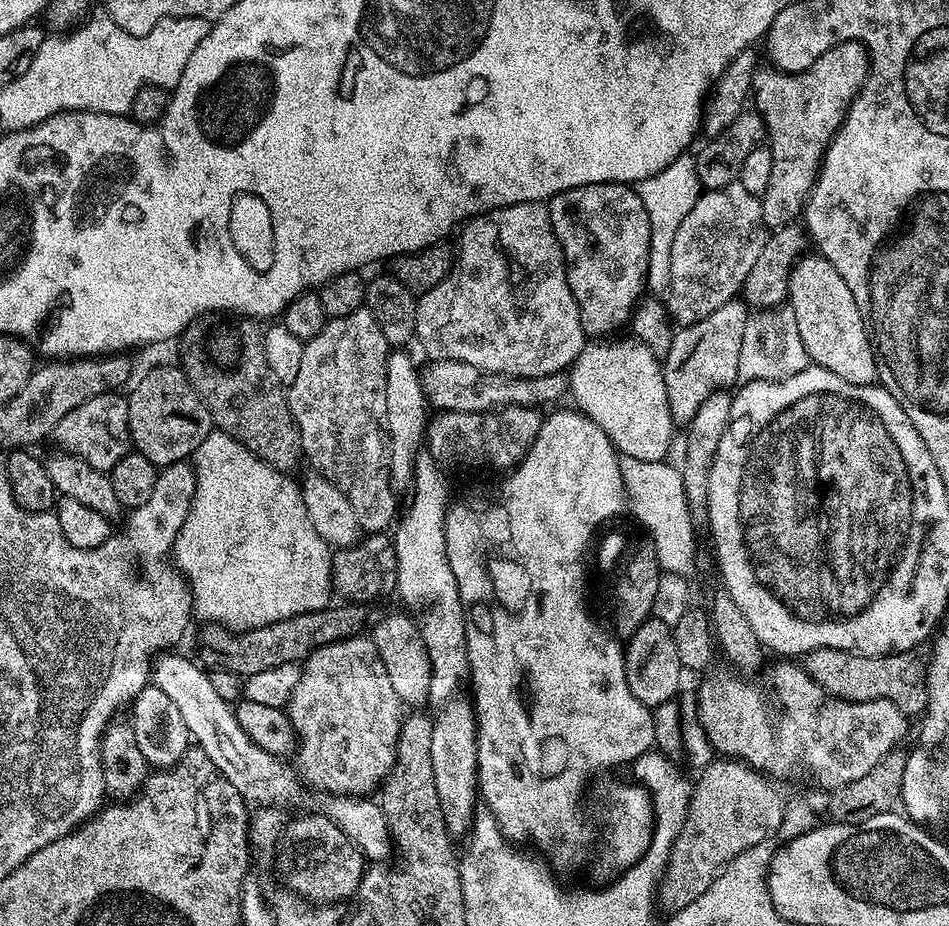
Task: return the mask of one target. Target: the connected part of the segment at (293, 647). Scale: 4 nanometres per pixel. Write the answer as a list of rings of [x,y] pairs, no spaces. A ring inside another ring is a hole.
[[[340,602],[337,608],[329,606],[306,614],[294,614],[290,618],[282,618],[282,622],[270,622],[245,632],[234,632],[221,624],[208,622],[200,632],[199,659],[209,669],[221,668],[241,678],[260,674],[262,670],[274,670],[274,666],[300,664],[308,659],[311,652],[317,652],[322,646],[359,633],[368,616],[364,608],[367,607],[356,602]]]

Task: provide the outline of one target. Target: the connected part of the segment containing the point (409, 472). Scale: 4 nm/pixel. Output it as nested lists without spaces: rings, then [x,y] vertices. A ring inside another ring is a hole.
[[[392,350],[386,362],[386,418],[385,433],[388,445],[388,473],[393,491],[407,491],[412,485],[414,462],[423,449],[430,419],[424,387],[421,386],[420,370],[412,361],[408,350]]]

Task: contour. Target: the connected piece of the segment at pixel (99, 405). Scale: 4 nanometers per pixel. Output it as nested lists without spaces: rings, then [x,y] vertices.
[[[107,392],[82,402],[78,410],[70,410],[70,414],[66,414],[66,418],[54,426],[51,439],[56,440],[57,449],[72,452],[90,462],[90,466],[111,473],[112,467],[132,448],[127,399],[116,392]]]

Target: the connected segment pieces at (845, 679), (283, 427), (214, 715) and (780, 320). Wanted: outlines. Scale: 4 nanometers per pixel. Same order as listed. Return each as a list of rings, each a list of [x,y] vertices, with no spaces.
[[[819,648],[803,657],[802,667],[831,696],[854,702],[889,700],[902,710],[905,716],[916,718],[926,706],[926,674],[928,661],[920,650],[892,652],[889,656],[862,656],[859,652]]]
[[[210,312],[207,316],[197,316],[196,321],[185,332],[180,333],[178,364],[184,369],[192,389],[200,395],[200,401],[206,406],[213,425],[219,431],[242,442],[242,446],[246,446],[277,472],[292,474],[295,473],[295,468],[302,464],[304,447],[300,431],[288,405],[285,389],[280,381],[274,378],[274,374],[267,364],[266,351],[263,350],[263,338],[261,325],[253,317]]]
[[[172,654],[155,657],[150,669],[151,683],[162,690],[162,694],[168,695],[174,706],[178,706],[189,737],[202,750],[206,750],[206,758],[218,766],[230,786],[234,786],[234,790],[238,790],[238,794],[242,794],[249,805],[285,806],[294,803],[302,789],[302,781],[295,771],[289,765],[287,768],[281,757],[262,750],[262,746],[254,746],[254,742],[246,738],[246,730],[238,726],[235,707],[219,696],[218,690],[214,690],[214,682],[210,682],[208,672],[195,659],[192,661],[184,656],[168,655]]]
[[[777,305],[763,309],[749,317],[744,324],[741,353],[738,358],[737,381],[749,384],[755,380],[785,380],[810,366],[811,360],[806,354],[798,322],[789,305]]]

